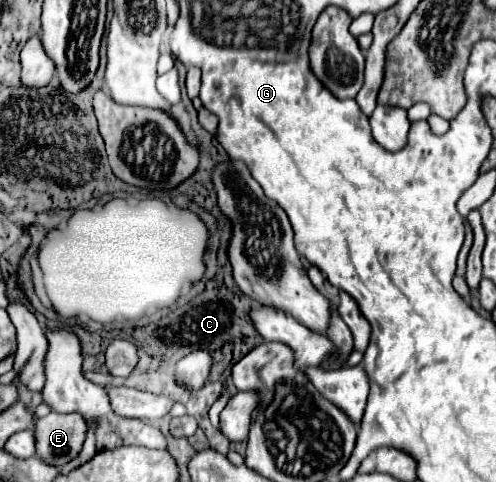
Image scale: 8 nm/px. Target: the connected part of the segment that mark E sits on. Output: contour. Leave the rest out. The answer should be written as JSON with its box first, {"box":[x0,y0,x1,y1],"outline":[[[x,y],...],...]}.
{"box":[35,412,87,466],"outline":[[[51,412],[35,424],[37,454],[55,466],[63,466],[77,458],[87,434],[87,420],[81,414]]]}

